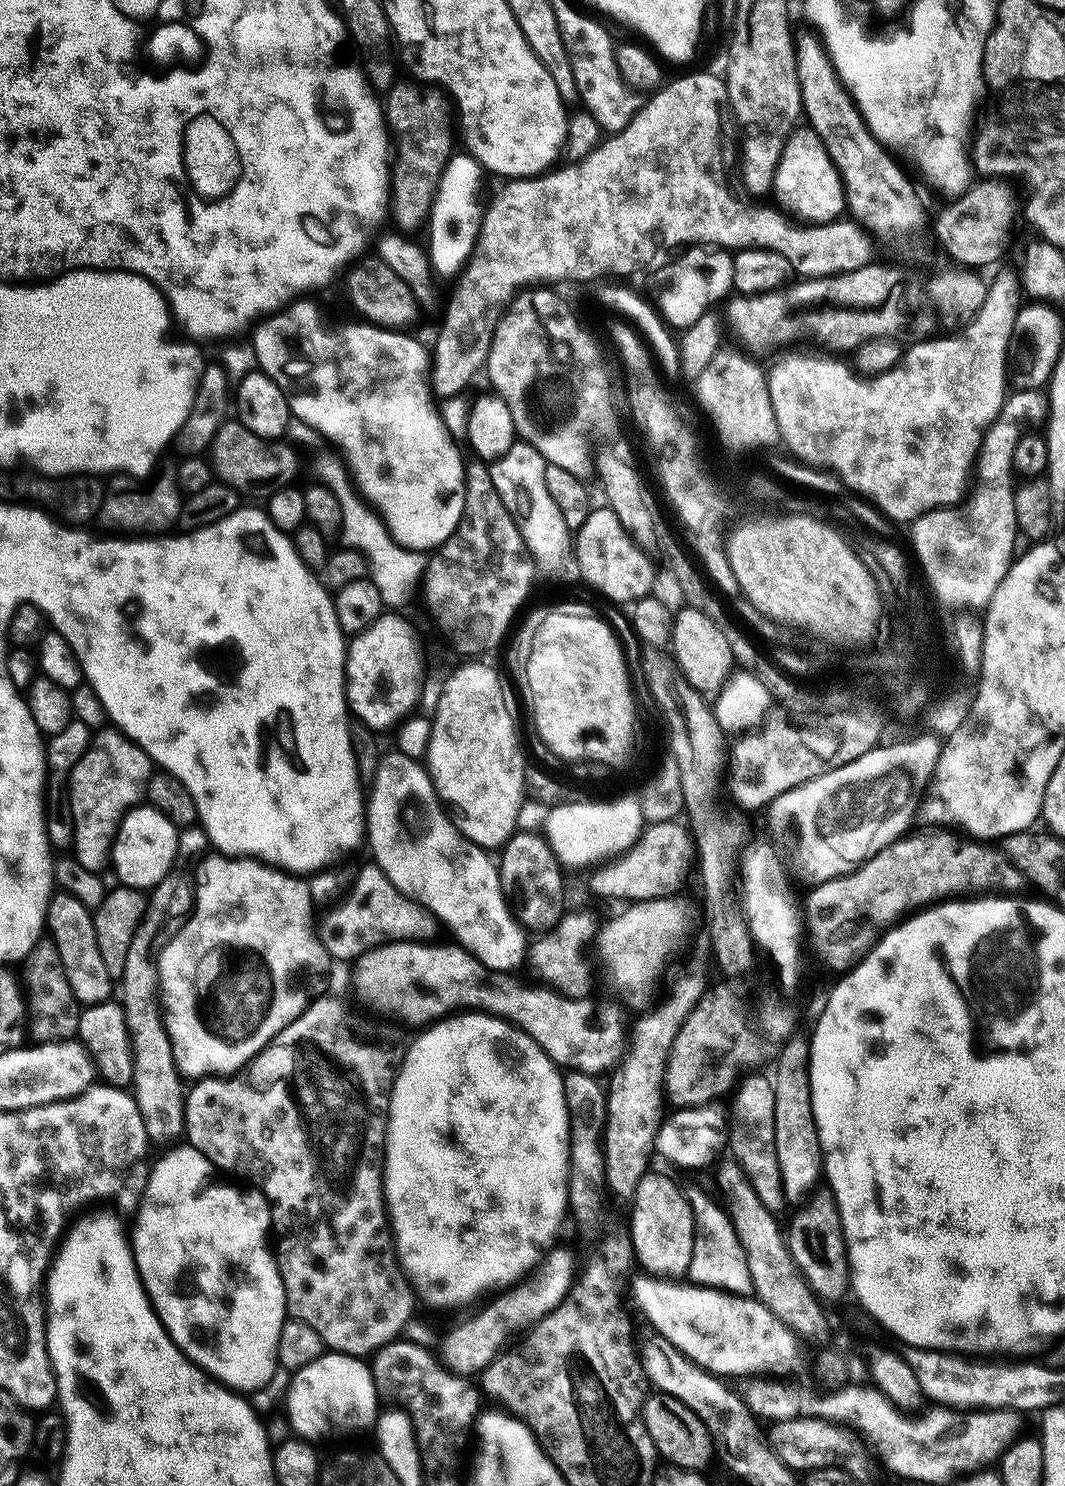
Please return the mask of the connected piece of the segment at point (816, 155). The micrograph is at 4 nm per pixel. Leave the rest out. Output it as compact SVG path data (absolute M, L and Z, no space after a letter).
M800 126L788 135L776 167L775 192L781 209L809 224L830 224L845 215L846 201L840 172L830 154L826 154L826 146L822 146L822 138L813 128Z

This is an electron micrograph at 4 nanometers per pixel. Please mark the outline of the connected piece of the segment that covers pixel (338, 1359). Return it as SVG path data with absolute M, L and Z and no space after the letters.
M328 1350L310 1362L310 1366L302 1366L291 1373L286 1393L288 1426L299 1439L309 1442L352 1436L375 1425L378 1415L376 1400L378 1393L371 1367L359 1356Z

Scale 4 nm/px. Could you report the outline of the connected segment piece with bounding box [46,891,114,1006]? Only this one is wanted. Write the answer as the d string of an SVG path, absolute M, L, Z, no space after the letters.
M57 891L48 902L46 932L66 970L66 982L74 994L77 1005L103 1004L114 992L114 978L106 974L106 965L102 962L102 953L98 951L98 938L94 934L92 912L78 898L69 892Z

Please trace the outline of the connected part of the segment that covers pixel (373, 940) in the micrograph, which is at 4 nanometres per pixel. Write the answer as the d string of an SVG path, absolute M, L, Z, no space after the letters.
M368 862L361 872L355 873L350 887L342 898L327 909L324 921L319 921L318 935L329 957L336 960L359 961L369 950L388 942L416 942L427 932L438 928L438 921L417 900L402 894L386 878L386 874L375 863Z

